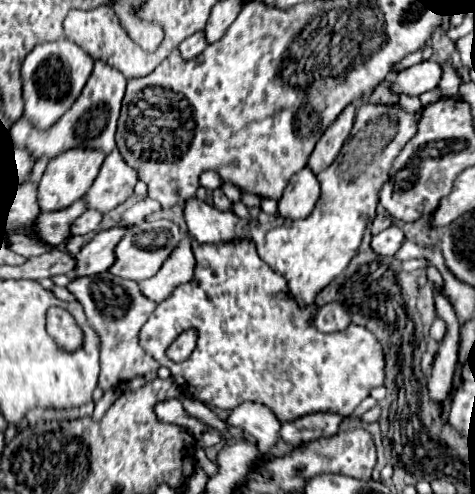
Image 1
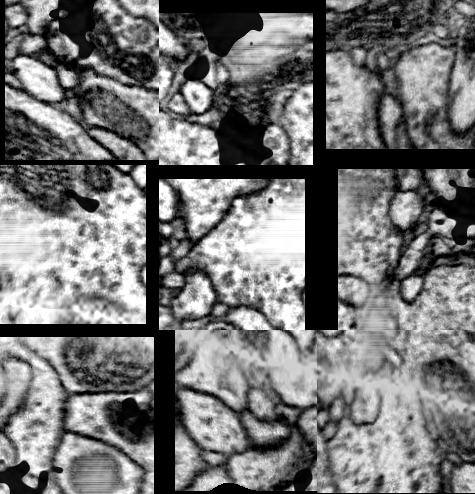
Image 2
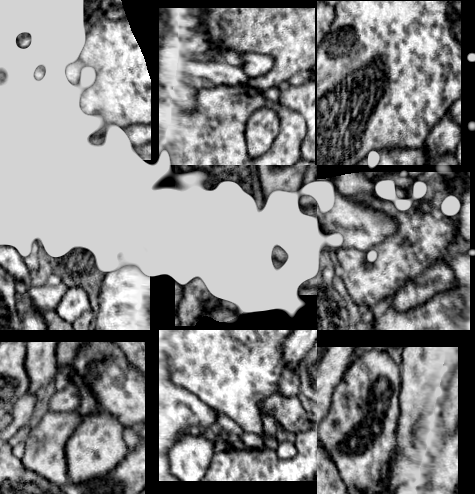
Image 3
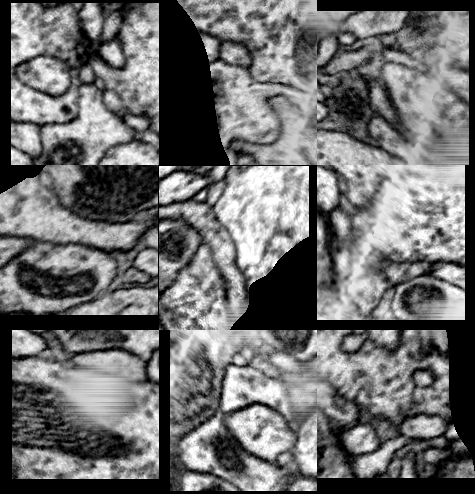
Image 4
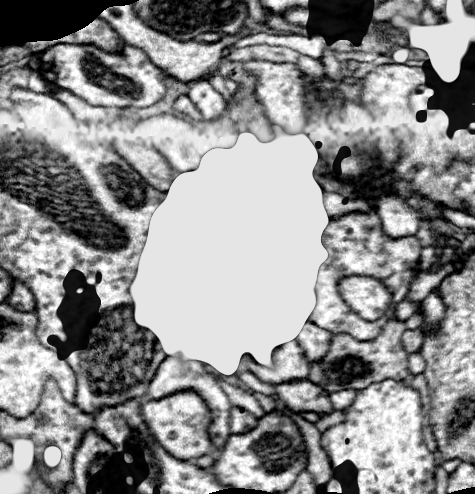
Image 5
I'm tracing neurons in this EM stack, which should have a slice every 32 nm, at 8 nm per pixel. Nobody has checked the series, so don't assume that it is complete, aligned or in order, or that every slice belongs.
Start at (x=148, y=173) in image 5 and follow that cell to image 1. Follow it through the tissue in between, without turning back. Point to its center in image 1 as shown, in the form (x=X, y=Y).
(x=326, y=151)

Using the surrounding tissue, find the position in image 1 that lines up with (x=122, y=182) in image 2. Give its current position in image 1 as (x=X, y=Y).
(x=298, y=156)

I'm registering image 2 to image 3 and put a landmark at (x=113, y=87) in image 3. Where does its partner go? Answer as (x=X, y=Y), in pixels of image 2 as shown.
(x=375, y=464)

